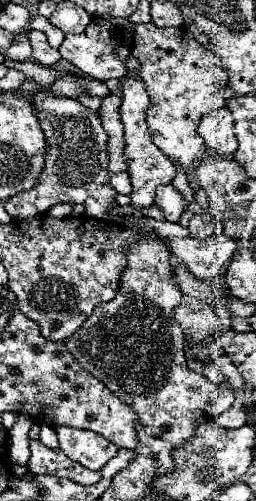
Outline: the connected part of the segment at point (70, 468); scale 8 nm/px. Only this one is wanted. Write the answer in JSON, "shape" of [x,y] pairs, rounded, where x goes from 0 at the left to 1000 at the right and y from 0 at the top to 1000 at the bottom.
{"shape":[[[117,880],[117,900],[125,900],[125,912],[109,924],[109,940],[125,940],[125,944],[258,952],[313,968],[367,968],[391,956],[383,940],[352,940],[352,936],[289,924],[281,916],[266,916],[242,904],[242,896],[195,896],[156,880]]]}

